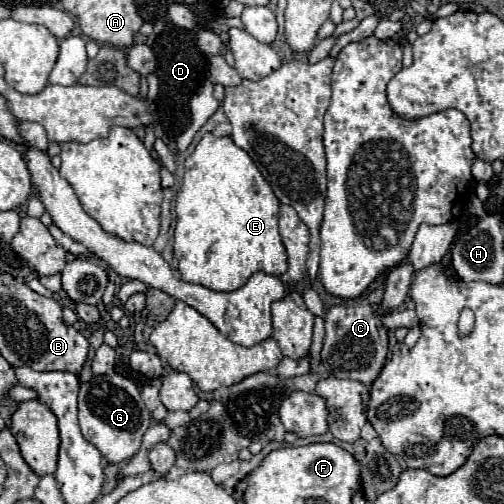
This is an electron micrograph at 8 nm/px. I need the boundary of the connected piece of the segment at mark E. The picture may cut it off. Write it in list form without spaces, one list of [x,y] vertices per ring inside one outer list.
[[[211,133],[203,135],[203,139],[199,141],[199,145],[195,147],[195,151],[185,159],[185,175],[183,175],[183,183],[181,183],[181,189],[177,193],[177,203],[175,203],[175,215],[177,215],[177,227],[175,227],[175,245],[173,245],[173,251],[175,251],[175,257],[179,259],[179,273],[181,273],[181,279],[183,281],[189,281],[189,283],[197,283],[197,285],[203,285],[207,289],[213,289],[213,291],[235,291],[239,287],[243,287],[247,283],[247,279],[257,273],[257,271],[265,271],[269,275],[275,275],[279,277],[281,273],[287,271],[287,253],[285,253],[285,247],[283,247],[283,241],[281,241],[281,235],[277,231],[277,219],[279,219],[279,199],[275,197],[275,193],[271,191],[269,183],[263,179],[263,175],[259,173],[259,169],[255,167],[255,163],[251,161],[251,157],[233,143],[231,137],[215,137]]]

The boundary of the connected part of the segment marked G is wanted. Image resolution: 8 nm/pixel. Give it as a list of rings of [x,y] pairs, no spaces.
[[[107,373],[93,375],[89,381],[81,383],[79,427],[83,431],[83,437],[93,443],[109,463],[121,463],[131,459],[139,451],[143,433],[149,429],[149,425],[149,409],[145,407],[141,393],[131,379],[119,373]]]

